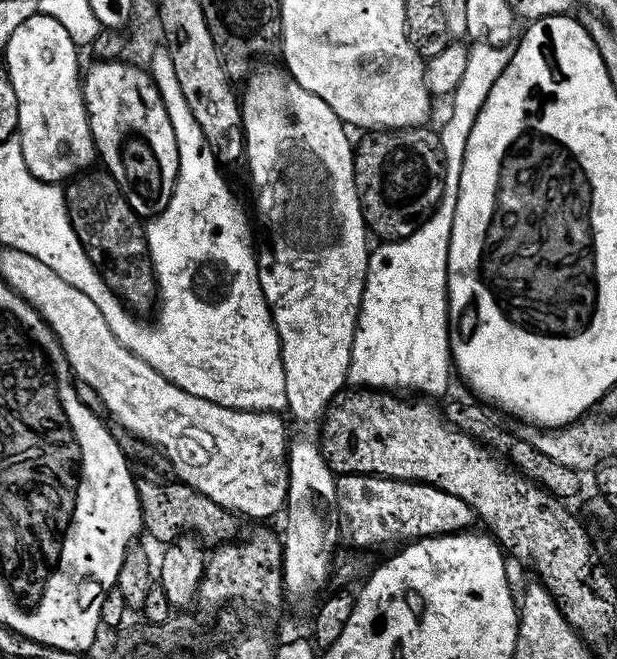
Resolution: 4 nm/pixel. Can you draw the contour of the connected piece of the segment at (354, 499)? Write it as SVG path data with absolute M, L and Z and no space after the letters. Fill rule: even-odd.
M385 476L336 477L336 510L343 539L357 549L372 548L375 544L388 544L391 540L411 542L425 536L442 536L469 527L474 520L471 508L429 484L416 484L412 480L391 480Z

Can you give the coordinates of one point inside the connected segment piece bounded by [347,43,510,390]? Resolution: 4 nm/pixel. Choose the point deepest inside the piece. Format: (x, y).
(403, 315)

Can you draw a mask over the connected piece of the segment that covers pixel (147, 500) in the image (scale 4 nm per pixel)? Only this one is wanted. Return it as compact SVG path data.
M140 480L136 486L136 493L140 499L142 510L143 531L149 532L156 540L163 542L176 541L185 534L192 534L196 540L205 545L219 546L237 539L237 517L228 509L218 506L202 493L195 492L189 484L171 482L172 484L159 484L156 480Z

